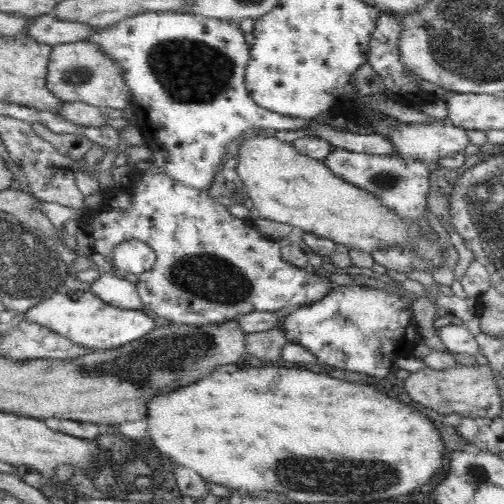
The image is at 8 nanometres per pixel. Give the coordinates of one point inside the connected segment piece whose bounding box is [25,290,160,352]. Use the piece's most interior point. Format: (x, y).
(83, 318)

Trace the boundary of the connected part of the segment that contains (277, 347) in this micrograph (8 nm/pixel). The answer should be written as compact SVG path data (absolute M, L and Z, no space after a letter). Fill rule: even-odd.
M276 325L262 333L248 334L245 336L245 353L256 356L262 361L278 361L280 354L288 341L288 332L284 325Z

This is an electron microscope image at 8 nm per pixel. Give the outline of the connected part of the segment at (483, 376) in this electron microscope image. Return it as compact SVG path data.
M457 362L444 369L422 368L404 381L405 389L424 406L438 410L440 414L458 414L470 418L496 418L502 416L502 390L498 385L498 372L488 364L466 366Z

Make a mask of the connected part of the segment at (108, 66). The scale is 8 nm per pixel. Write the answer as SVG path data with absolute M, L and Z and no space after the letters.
M88 41L54 45L49 56L46 89L63 102L80 101L104 110L130 106L131 92L122 82L114 61Z

